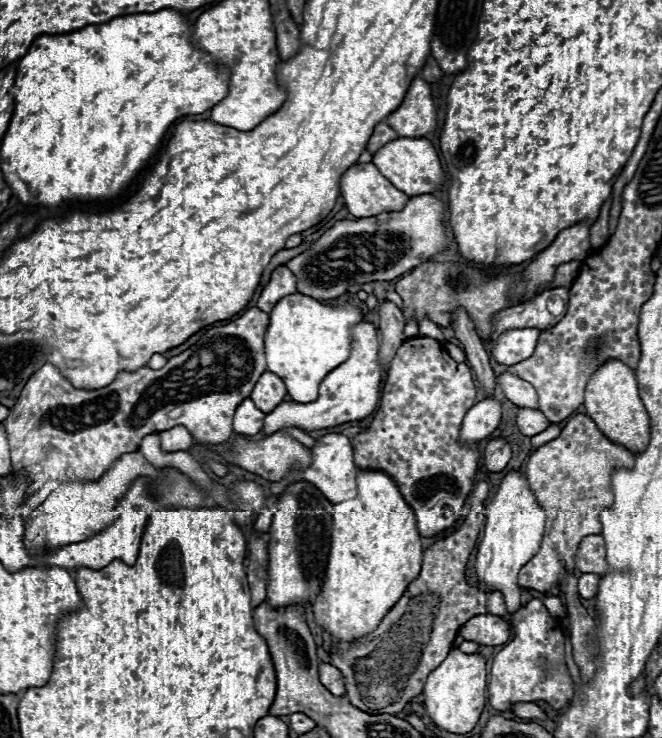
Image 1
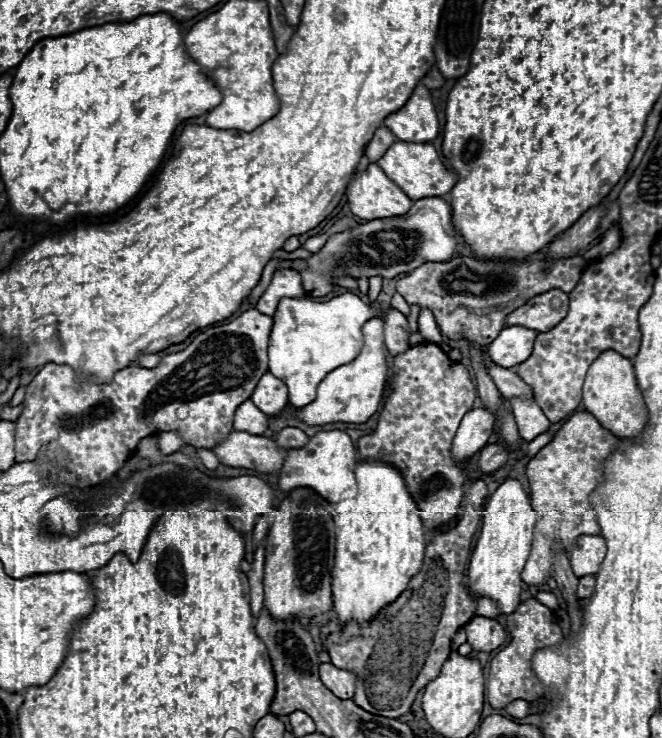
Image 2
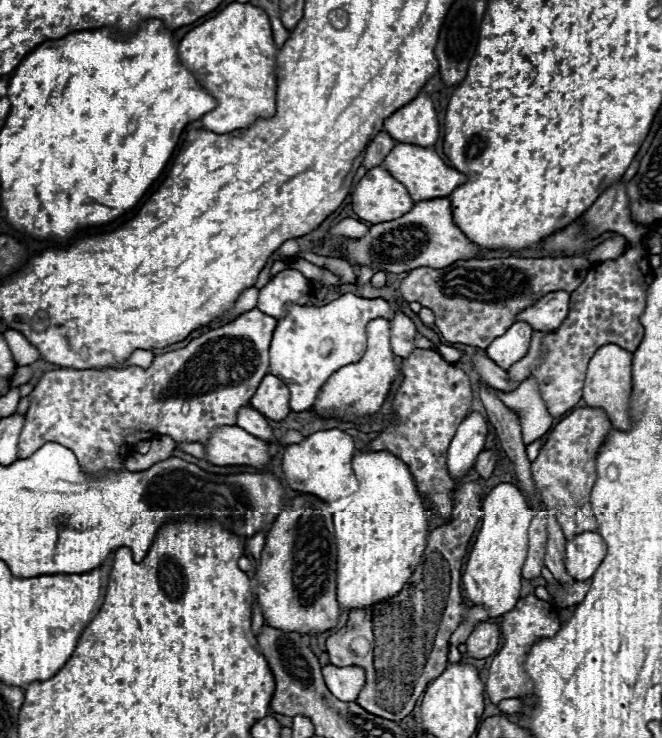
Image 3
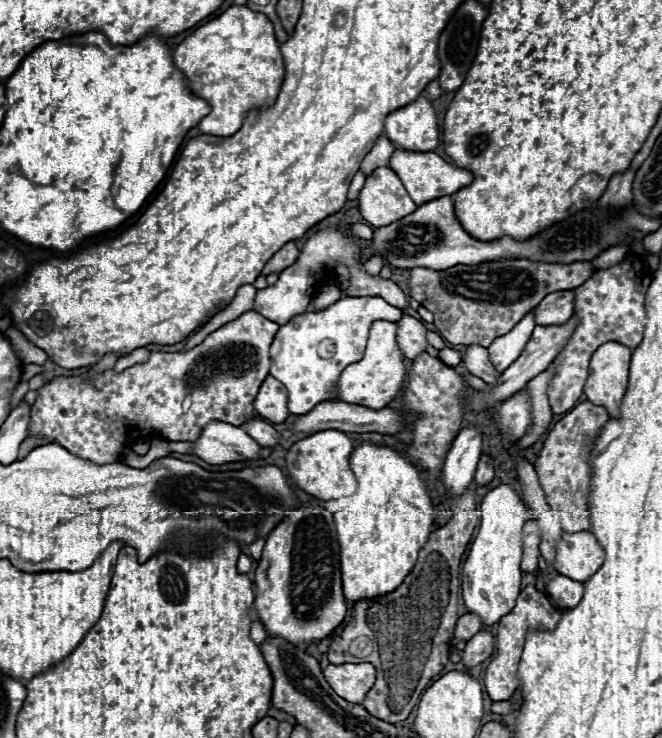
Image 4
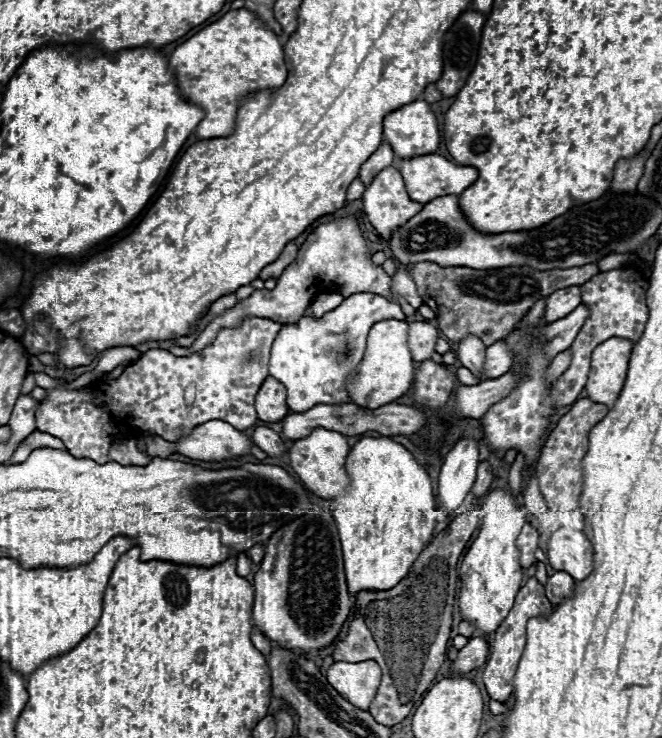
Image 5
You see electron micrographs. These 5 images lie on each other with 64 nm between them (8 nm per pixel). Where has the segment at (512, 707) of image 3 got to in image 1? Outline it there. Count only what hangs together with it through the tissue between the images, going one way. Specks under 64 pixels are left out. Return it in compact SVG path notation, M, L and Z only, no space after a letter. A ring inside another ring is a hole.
M520 702L520 704L516 704L512 708L512 712L516 716L520 716L520 718L538 718L538 720L546 720L548 718L546 712L542 708L538 708L536 704L532 704L532 702Z

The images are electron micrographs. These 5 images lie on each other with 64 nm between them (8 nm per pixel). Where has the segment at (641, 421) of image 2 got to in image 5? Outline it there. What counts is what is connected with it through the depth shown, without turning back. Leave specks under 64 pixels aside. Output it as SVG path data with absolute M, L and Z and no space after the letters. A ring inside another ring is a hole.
M610 338L592 352L592 368L586 382L586 394L592 402L612 408L624 388L628 360L632 352L630 340Z

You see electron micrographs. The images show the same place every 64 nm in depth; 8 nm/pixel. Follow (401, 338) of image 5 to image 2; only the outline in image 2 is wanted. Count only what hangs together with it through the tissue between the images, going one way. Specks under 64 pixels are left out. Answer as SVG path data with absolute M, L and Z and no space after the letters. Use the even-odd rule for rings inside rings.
M378 318L368 320L368 322L362 326L362 336L364 336L364 346L362 346L360 354L358 354L352 362L348 362L348 364L344 364L344 366L332 370L332 372L320 382L316 400L310 402L310 404L306 404L306 406L302 406L302 408L292 408L292 410L294 410L292 416L294 416L296 420L300 420L300 422L304 422L304 424L308 424L308 426L324 426L324 424L334 424L334 422L354 422L354 424L362 424L362 422L366 422L366 420L378 410L378 406L380 406L380 402L382 402L382 394L384 394L384 386L386 386L388 374L390 374L388 362L386 362L388 352L386 352L386 346L384 346L382 320L378 320Z

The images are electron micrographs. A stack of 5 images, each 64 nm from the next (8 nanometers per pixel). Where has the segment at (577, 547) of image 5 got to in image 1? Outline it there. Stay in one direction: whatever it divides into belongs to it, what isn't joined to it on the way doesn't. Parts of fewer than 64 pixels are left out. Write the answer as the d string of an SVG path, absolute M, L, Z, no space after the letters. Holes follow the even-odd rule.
M590 534L580 542L576 570L580 574L608 574L610 566L606 562L606 548L604 538L600 534Z

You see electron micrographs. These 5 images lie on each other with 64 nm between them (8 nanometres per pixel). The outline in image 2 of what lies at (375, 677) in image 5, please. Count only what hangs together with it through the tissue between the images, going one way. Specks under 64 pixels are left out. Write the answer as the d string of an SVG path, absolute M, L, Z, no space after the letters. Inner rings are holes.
M322 664L320 666L320 678L322 678L324 686L328 690L332 690L338 698L344 698L344 700L352 698L354 680L356 680L354 674L346 672L346 670L340 670L340 668L332 666L332 664Z

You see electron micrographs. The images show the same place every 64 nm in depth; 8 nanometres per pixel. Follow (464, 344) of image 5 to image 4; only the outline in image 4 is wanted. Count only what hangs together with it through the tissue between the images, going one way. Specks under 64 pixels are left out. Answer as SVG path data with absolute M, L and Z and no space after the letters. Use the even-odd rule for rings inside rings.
M478 344L468 346L468 352L464 356L464 364L470 370L470 374L482 378L486 384L496 384L500 374L502 374L488 360L488 350L484 346L478 346Z

